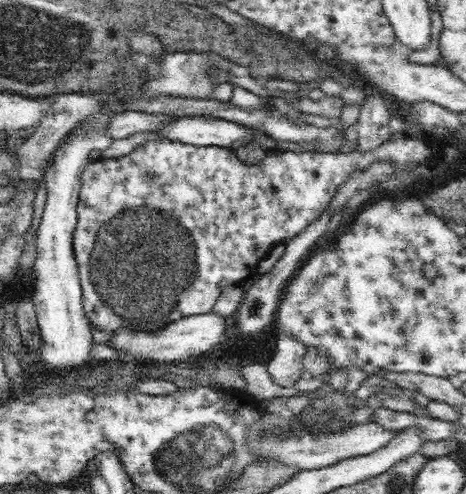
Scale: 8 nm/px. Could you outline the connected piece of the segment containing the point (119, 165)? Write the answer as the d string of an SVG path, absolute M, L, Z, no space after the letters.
M399 132L393 135L393 139L385 141L373 150L358 151L355 153L295 153L278 149L267 152L265 158L261 158L255 164L245 164L236 150L211 145L195 146L192 144L175 143L145 139L139 143L135 150L119 158L99 158L87 165L81 172L80 198L77 208L78 222L75 230L75 255L79 261L79 274L83 285L82 307L86 316L97 328L111 332L121 325L129 325L137 329L154 329L161 325L193 315L207 314L213 309L219 298L219 293L224 286L243 284L248 278L254 277L257 262L263 258L269 247L277 241L286 242L301 232L308 224L311 224L321 211L327 206L333 193L339 185L356 170L369 168L373 162L393 160L398 165L407 167L411 163L426 160L428 149L426 143L415 135Z

